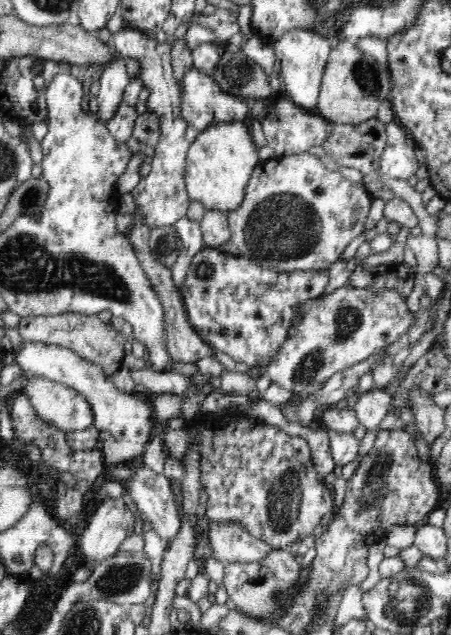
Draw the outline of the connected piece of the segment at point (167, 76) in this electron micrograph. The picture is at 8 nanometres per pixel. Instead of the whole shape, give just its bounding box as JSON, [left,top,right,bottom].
[111,27,191,229]

